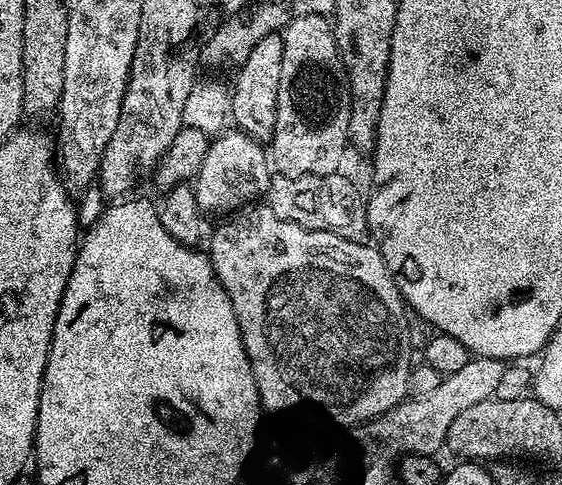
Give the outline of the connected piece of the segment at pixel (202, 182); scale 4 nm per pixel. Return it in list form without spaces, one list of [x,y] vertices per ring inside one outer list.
[[[239,131],[228,132],[221,132],[209,144],[206,159],[202,159],[202,167],[194,181],[196,194],[200,198],[200,212],[205,215],[218,212],[223,205],[244,207],[250,199],[263,198],[270,180],[270,165],[265,150],[264,153],[260,150],[263,149],[261,142]]]

